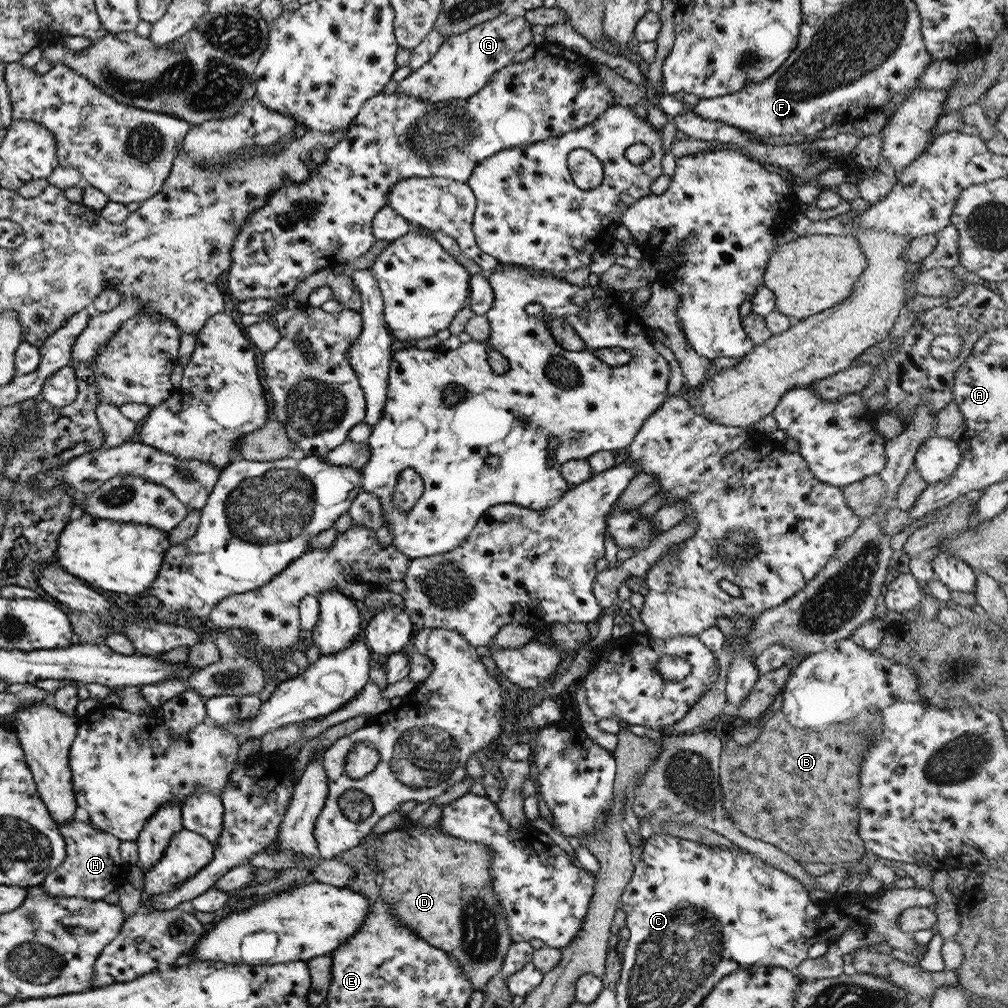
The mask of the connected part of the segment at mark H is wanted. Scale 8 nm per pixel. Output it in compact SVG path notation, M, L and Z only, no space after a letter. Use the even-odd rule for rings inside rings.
M76 819L64 822L58 829L64 840L65 856L63 862L47 874L40 884L48 895L102 900L103 896L127 881L127 872L131 865L121 860L121 841L118 838L99 829L95 830L89 824Z

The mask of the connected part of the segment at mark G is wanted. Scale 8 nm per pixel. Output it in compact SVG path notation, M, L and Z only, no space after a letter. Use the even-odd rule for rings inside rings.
M503 12L463 33L452 34L439 45L436 54L398 83L395 94L413 96L430 104L453 98L467 100L487 85L488 78L496 70L511 63L510 57L517 55L531 42L534 30L523 17Z

